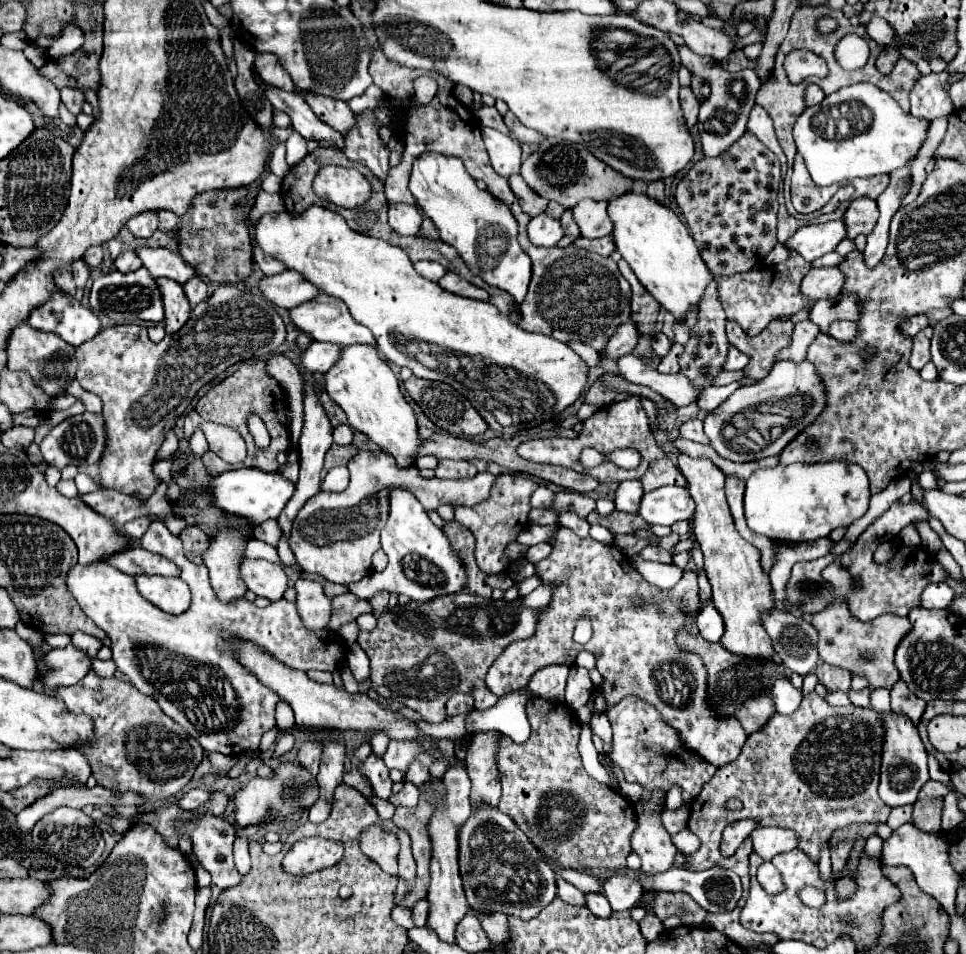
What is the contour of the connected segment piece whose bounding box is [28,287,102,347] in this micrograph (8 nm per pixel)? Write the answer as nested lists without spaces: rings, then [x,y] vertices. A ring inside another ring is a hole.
[[[60,287],[54,289],[52,297],[44,305],[30,311],[28,321],[40,331],[60,335],[74,347],[92,339],[102,329],[102,323],[92,313],[92,309],[76,297],[66,295]]]

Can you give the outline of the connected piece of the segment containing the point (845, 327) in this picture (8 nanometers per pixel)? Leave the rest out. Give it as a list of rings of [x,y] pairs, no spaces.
[[[834,321],[830,331],[838,341],[854,341],[858,335],[858,323],[854,321]]]

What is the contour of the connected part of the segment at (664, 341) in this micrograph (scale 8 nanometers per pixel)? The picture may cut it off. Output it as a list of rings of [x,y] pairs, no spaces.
[[[658,333],[658,335],[652,339],[652,351],[654,351],[658,357],[664,357],[664,355],[670,351],[670,339],[668,339],[664,333]]]

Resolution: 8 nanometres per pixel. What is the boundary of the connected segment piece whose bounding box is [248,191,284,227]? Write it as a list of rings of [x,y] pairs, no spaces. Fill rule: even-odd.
[[[258,191],[256,199],[254,199],[254,207],[250,209],[250,223],[252,227],[256,227],[258,219],[264,215],[264,213],[282,213],[284,211],[284,203],[282,203],[282,197],[280,195],[270,195],[266,191]]]

